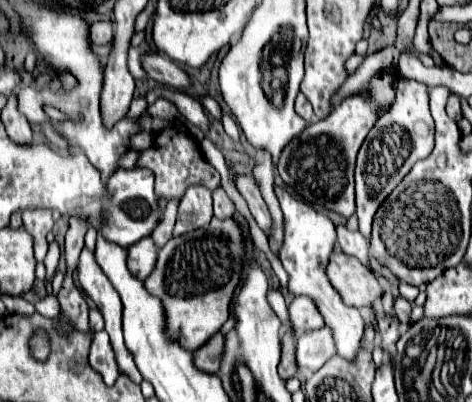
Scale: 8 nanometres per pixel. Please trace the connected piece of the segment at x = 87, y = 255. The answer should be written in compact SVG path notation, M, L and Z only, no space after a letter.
M86 247L79 255L77 279L79 279L81 289L93 299L93 303L103 313L105 331L111 337L111 345L117 355L119 371L123 375L131 377L135 383L141 383L143 377L139 375L139 369L135 367L135 359L131 359L131 353L127 351L127 347L123 343L123 331L121 331L121 309L123 307L121 307L119 293L111 287L109 279L105 277L105 273L99 267L99 263L95 263L93 251L89 251Z

